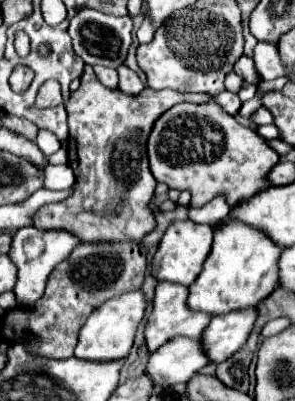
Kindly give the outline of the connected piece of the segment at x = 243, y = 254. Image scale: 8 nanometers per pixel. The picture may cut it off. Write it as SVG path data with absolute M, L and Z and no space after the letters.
M226 221L214 231L214 243L210 255L204 261L204 267L198 279L188 287L186 307L210 315L222 315L230 311L240 311L256 307L260 299L270 295L276 289L278 281L278 247L266 233L252 229L240 221Z

